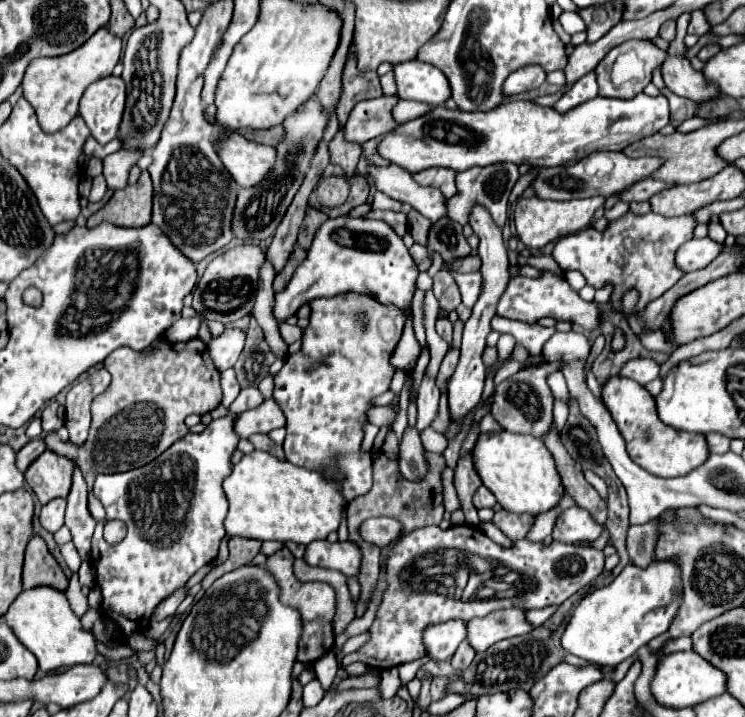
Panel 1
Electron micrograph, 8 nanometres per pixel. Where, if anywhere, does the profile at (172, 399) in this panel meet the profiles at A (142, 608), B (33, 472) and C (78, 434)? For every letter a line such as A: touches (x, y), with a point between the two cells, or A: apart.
A: touches (126, 471)
B: touches (59, 453)
C: touches (91, 405)

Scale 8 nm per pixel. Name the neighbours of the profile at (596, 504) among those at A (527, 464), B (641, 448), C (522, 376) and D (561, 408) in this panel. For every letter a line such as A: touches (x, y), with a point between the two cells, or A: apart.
A: touches (555, 464)
B: apart
C: touches (547, 433)
D: touches (557, 432)

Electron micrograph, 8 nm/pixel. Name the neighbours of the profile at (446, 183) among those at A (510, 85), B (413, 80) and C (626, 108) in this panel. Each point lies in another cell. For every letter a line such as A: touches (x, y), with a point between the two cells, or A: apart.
A: apart
B: apart
C: touches (435, 166)

